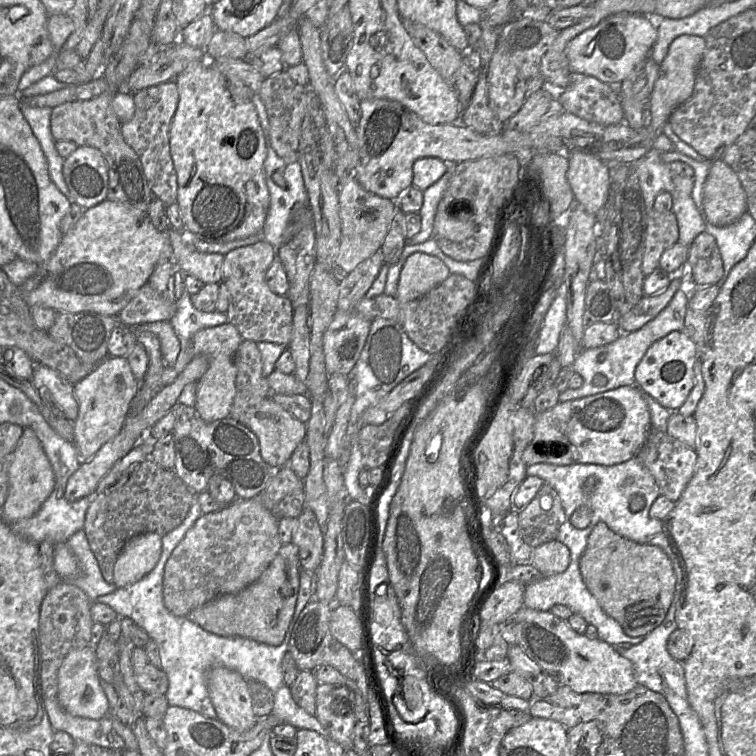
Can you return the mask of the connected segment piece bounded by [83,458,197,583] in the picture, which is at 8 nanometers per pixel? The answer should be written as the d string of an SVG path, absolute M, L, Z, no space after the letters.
M151 458L137 465L123 485L95 493L83 529L105 581L113 583L115 563L129 540L148 532L163 537L174 530L187 516L196 495L174 470L164 469Z

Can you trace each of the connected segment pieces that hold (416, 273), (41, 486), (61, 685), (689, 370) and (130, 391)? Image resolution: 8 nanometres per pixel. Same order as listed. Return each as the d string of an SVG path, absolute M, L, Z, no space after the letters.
M423 252L410 255L400 272L395 298L405 303L422 297L450 275L441 259Z
M25 427L9 467L9 489L1 518L13 522L34 516L54 489L55 476L51 464L33 429Z
M94 646L70 651L58 670L58 690L56 698L61 707L73 716L101 719L109 713L109 703L100 684L97 668L98 661Z
M672 331L654 342L635 370L635 383L644 394L648 394L671 412L677 411L686 401L694 385L693 368L699 359L699 349L682 331Z
M111 356L106 357L89 375L74 385L74 395L77 398L79 407L78 416L73 422L74 444L81 460L89 460L120 432L132 410L132 401L139 387L140 381L133 375L127 357Z

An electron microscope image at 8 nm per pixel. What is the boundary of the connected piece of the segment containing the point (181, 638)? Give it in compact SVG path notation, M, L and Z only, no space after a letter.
M162 548L161 556L156 566L139 581L124 587L117 588L112 593L99 596L95 602L107 604L116 611L119 617L131 618L139 627L143 628L150 639L154 640L161 649L162 670L168 678L166 698L169 706L178 706L195 711L204 717L218 719L211 702L207 679L209 672L218 666L223 666L240 673L245 679L252 679L265 684L274 693L272 712L279 724L290 724L296 729L315 731L325 738L327 732L315 716L309 715L293 700L290 688L284 685L281 672L281 661L288 650L288 643L295 622L311 600L312 574L300 569L299 592L293 616L287 628L281 645L270 646L242 637L221 637L205 631L188 619L171 614L163 602L163 575L165 565L170 558L166 548Z

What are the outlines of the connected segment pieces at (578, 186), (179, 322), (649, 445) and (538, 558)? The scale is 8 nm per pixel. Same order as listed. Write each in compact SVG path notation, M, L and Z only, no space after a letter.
M573 151L567 180L578 205L592 215L605 206L610 189L608 164L593 154Z
M185 286L182 296L176 301L176 312L169 321L179 339L180 351L172 366L180 373L194 358L191 342L194 334L204 328L222 325L228 322L227 314L218 312L202 312L196 309Z
M654 428L649 432L644 445L635 457L640 459L642 464L653 476L659 487L660 494L675 503L679 500L683 490L691 479L697 461L697 454L694 448L671 437L666 431L660 431Z
M552 540L533 548L530 563L543 575L564 572L570 563L569 548L558 540Z

